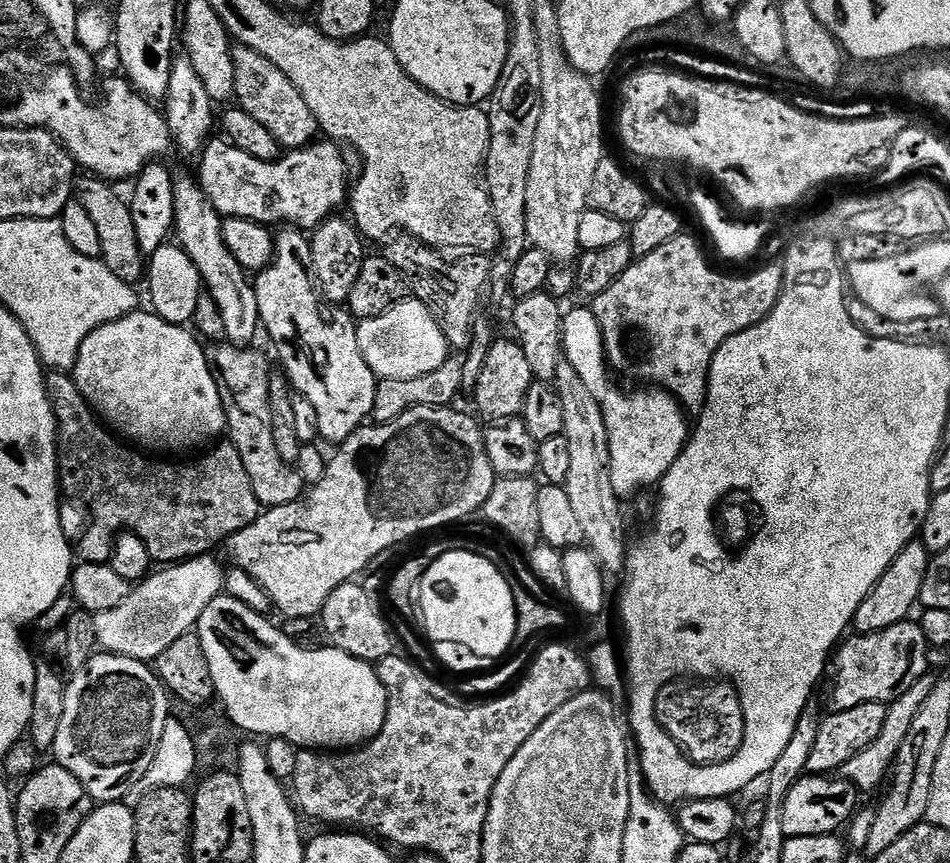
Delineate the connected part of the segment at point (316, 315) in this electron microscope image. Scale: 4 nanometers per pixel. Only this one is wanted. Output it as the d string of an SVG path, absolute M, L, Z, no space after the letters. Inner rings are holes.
M291 226L283 229L281 236L275 237L276 252L272 263L262 269L255 277L256 297L263 331L268 331L272 344L276 347L276 356L280 359L283 375L299 395L304 396L318 413L319 439L325 445L339 446L350 434L354 434L371 417L374 410L374 394L378 378L366 366L362 350L358 350L357 321L347 307L327 303L316 287L310 271L312 267L312 241L303 231Z

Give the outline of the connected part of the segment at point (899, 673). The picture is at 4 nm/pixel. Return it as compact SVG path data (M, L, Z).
M907 619L881 632L856 634L853 637L853 640L845 639L830 660L826 685L832 712L854 710L854 706L863 704L887 706L893 700L902 698L902 694L906 694L918 678L929 675L930 645L919 623Z

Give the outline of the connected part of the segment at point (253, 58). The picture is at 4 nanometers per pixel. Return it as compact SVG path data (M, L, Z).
M236 44L232 49L232 61L235 103L262 126L266 126L266 130L278 138L281 149L306 148L317 139L320 127L314 114L310 114L310 106L306 106L302 94L298 94L294 87L294 82L290 82L290 78L286 78L286 74L282 74L282 70L270 62L270 58L262 58L258 50L250 50L244 44Z

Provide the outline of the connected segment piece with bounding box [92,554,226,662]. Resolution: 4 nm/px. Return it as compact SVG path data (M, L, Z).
M212 554L196 556L193 560L161 567L139 581L122 606L95 613L92 621L97 645L116 656L156 661L162 650L167 650L177 638L182 638L182 634L195 629L202 618L202 610L224 592L226 568L214 557Z

